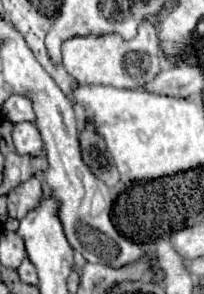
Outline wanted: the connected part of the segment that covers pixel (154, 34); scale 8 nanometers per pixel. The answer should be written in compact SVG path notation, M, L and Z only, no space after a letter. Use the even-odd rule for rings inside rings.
M142 20L138 26L138 34L130 40L124 40L120 34L88 34L74 36L62 46L62 62L64 68L80 82L80 84L106 84L114 88L140 88L148 80L158 74L158 30L150 20Z

